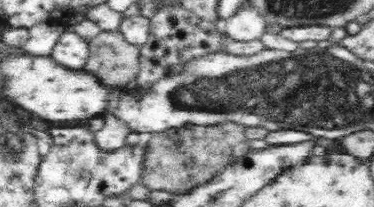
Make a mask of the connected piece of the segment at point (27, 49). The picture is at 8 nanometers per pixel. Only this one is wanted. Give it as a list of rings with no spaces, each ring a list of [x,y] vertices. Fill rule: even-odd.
[[[38,23],[29,29],[29,37],[21,48],[26,54],[50,56],[52,48],[64,31],[70,27],[64,23]]]

